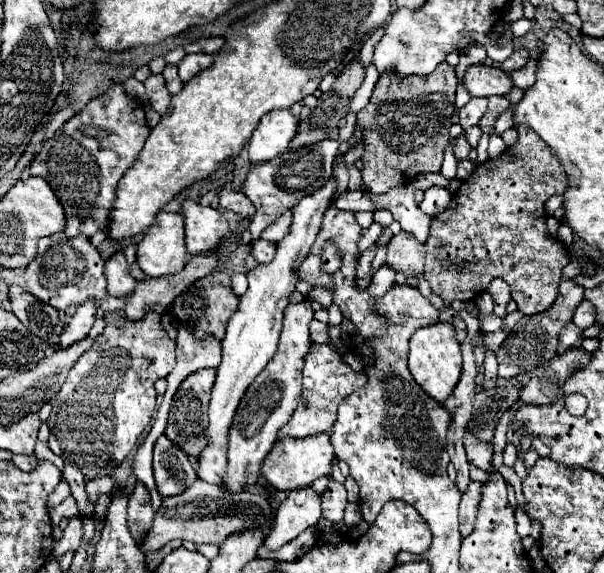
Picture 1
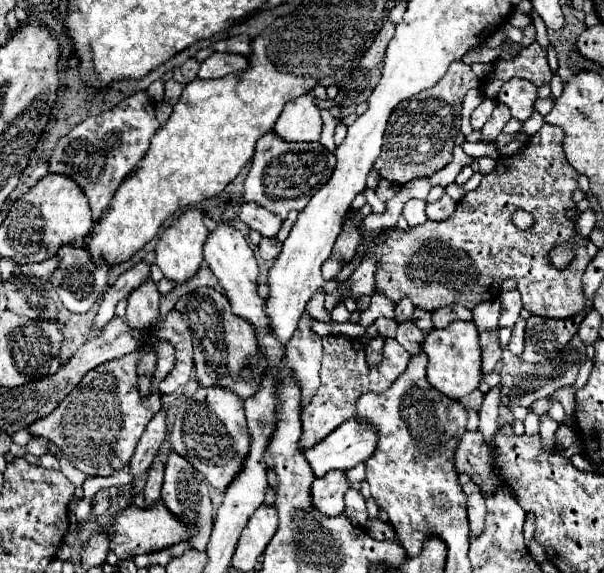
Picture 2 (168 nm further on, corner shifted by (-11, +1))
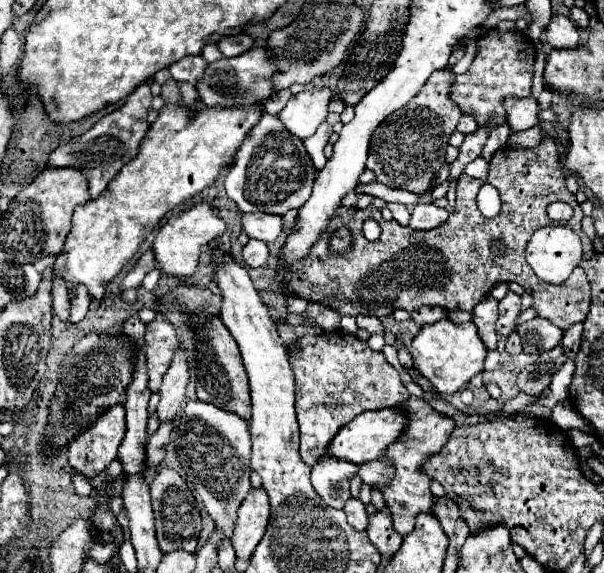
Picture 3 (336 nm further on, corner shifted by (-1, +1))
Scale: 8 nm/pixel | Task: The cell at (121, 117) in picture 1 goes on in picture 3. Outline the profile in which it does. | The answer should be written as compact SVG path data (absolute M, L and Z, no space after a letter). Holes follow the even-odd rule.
M141 84L125 100L125 104L121 108L117 108L111 114L103 116L85 134L73 138L67 144L63 144L57 150L53 150L51 156L49 156L49 168L69 168L69 166L79 168L87 176L87 180L89 180L91 198L101 196L101 192L107 188L107 184L111 182L111 178L123 168L123 164L129 162L129 160L133 160L137 156L139 144L141 144L143 136L149 130L147 112L149 112L149 106L151 106L151 98L153 96L151 96L149 84Z

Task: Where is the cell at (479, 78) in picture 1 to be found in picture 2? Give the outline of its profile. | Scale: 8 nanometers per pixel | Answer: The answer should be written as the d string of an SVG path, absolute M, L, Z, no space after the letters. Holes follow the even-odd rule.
M511 78L511 82L503 84L497 100L507 104L511 110L511 116L521 120L527 120L533 112L533 102L537 98L537 88L531 86L531 82L521 80L521 78Z

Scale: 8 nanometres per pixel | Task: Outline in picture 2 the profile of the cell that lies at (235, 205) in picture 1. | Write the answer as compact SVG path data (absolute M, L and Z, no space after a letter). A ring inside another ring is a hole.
M243 202L239 208L239 218L253 230L261 232L265 238L277 236L281 228L281 218L269 210L263 210L263 206L255 206L251 202Z

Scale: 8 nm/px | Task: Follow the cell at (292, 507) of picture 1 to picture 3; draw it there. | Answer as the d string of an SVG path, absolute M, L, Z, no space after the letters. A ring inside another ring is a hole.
M323 456L311 472L311 482L315 492L333 508L343 510L345 502L351 498L349 482L357 474L359 466L345 462L343 458Z

